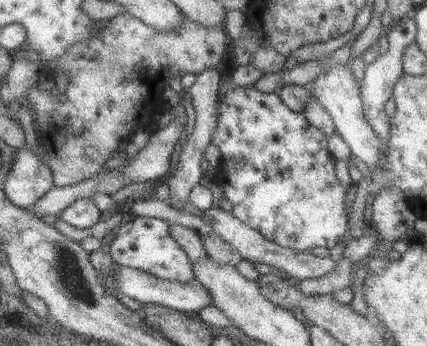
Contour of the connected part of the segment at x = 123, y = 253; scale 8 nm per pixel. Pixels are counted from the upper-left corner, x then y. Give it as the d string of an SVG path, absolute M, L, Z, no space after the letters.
M138 215L126 216L112 228L108 235L111 235L111 238L108 242L107 254L113 264L140 270L161 280L170 280L181 284L194 281L191 262L185 251L179 248L177 242L170 237L168 221Z

